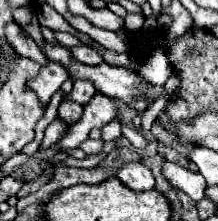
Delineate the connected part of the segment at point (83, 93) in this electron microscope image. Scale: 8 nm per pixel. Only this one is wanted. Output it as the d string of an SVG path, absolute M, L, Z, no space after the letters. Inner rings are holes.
M76 79L72 93L64 95L64 97L72 99L72 101L76 101L80 105L86 105L94 93L96 93L96 87L92 87L92 81L80 81L80 79Z

